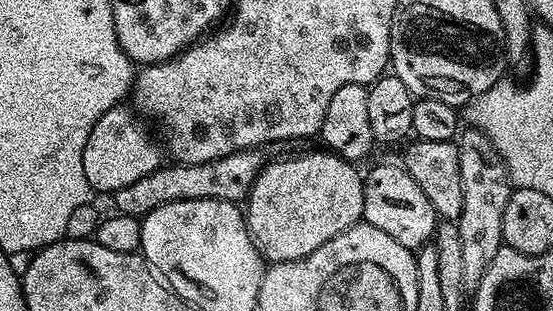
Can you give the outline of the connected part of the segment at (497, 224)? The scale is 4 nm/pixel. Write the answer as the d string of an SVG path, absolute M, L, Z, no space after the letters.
M466 129L463 135L462 133L463 131L456 139L460 181L464 189L464 209L456 221L460 233L460 245L464 248L466 258L490 260L504 246L502 242L504 213L512 198L510 173L506 170L498 150L488 141L484 132Z

